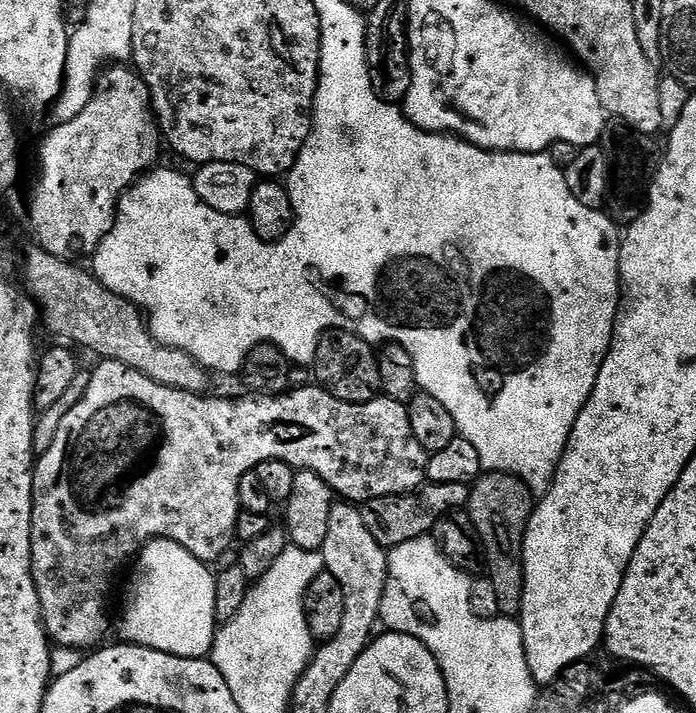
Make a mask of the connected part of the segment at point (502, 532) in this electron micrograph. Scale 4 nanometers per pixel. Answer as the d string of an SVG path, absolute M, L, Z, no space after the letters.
M485 471L475 484L466 509L468 516L480 535L484 547L486 579L498 593L501 613L513 618L519 617L524 589L524 535L528 520L532 516L534 494L527 484L509 472Z

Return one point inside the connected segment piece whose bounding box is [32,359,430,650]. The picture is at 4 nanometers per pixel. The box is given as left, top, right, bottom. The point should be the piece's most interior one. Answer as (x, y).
(135, 461)

